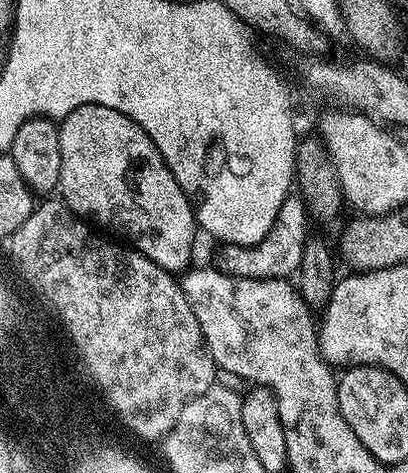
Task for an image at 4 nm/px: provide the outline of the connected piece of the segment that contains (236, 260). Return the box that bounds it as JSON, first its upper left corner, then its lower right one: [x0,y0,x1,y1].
[215,194,307,280]

